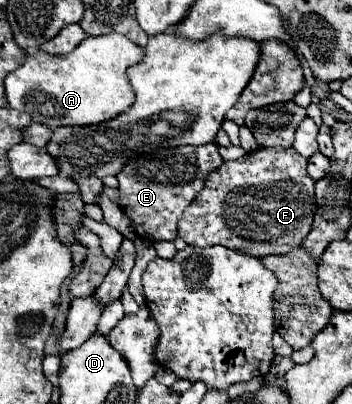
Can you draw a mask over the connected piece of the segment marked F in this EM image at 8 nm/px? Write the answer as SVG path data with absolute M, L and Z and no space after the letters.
M258 148L234 162L222 162L204 182L200 196L184 210L178 222L178 236L190 246L226 246L252 256L290 254L290 250L302 246L302 240L312 228L312 216L316 212L314 180L306 172L308 158L294 152L294 148Z

